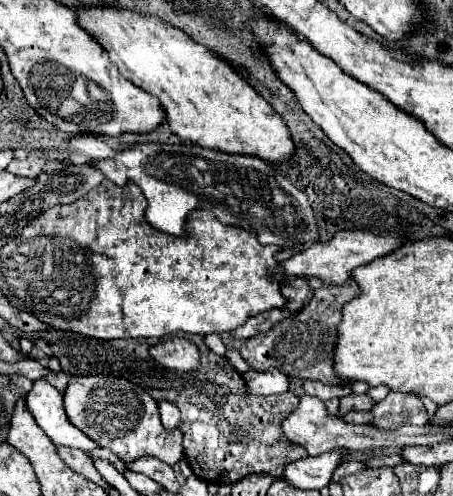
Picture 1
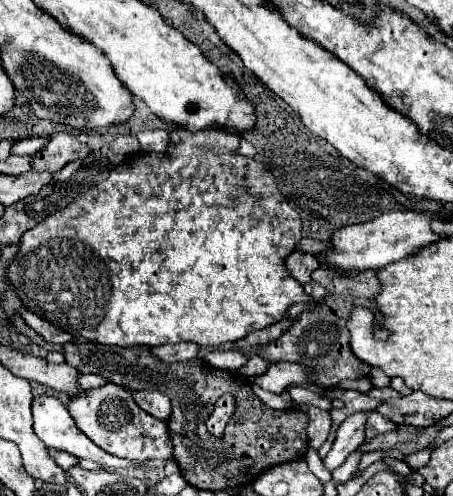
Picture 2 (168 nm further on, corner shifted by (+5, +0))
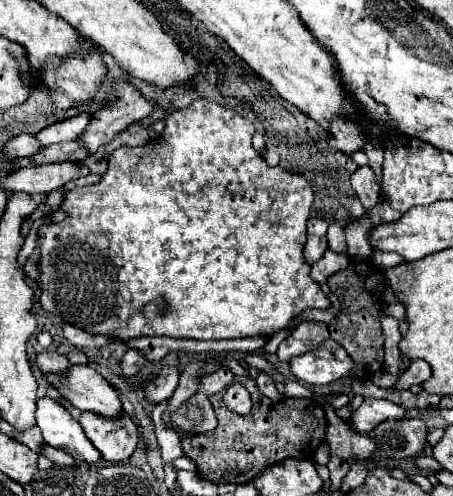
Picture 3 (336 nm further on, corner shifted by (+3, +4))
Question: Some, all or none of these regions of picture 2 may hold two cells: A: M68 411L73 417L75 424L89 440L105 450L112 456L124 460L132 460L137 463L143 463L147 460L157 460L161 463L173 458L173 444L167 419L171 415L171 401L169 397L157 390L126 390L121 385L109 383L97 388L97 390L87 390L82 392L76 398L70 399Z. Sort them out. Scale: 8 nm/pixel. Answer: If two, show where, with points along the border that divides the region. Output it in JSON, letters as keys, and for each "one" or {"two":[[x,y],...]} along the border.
{"A":{"two":[[129,391],[128,393],[132,399],[146,413],[165,421]]}}

